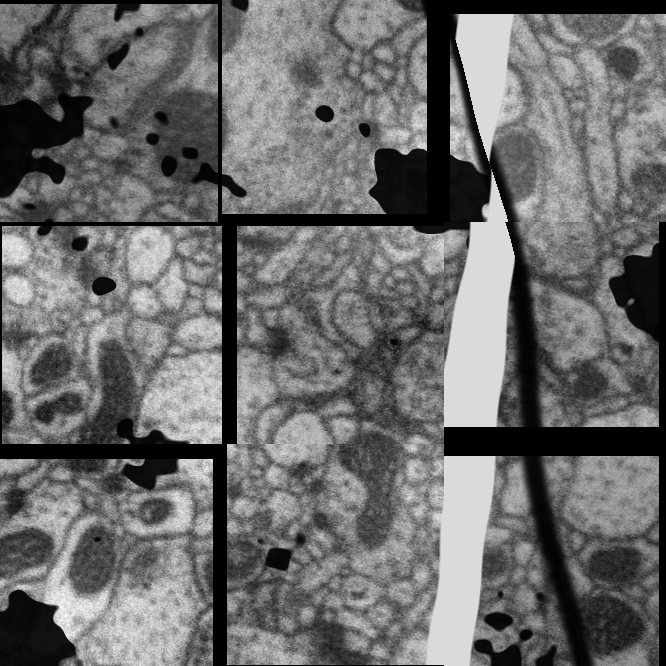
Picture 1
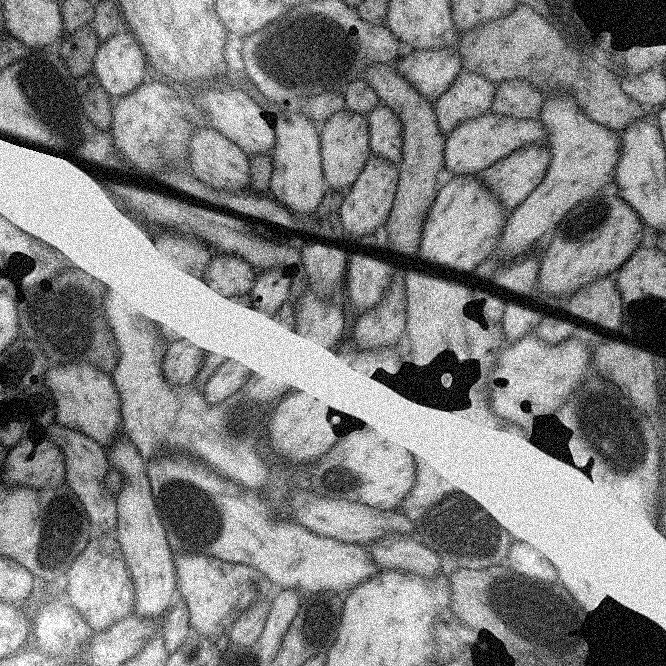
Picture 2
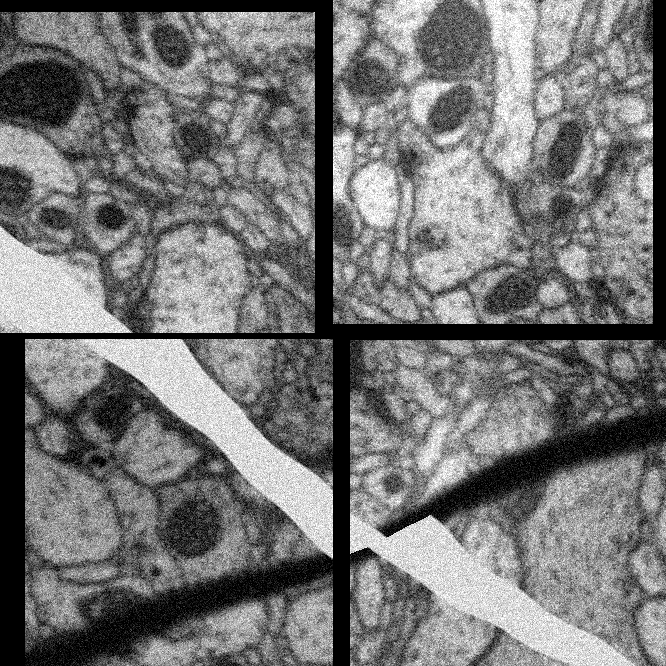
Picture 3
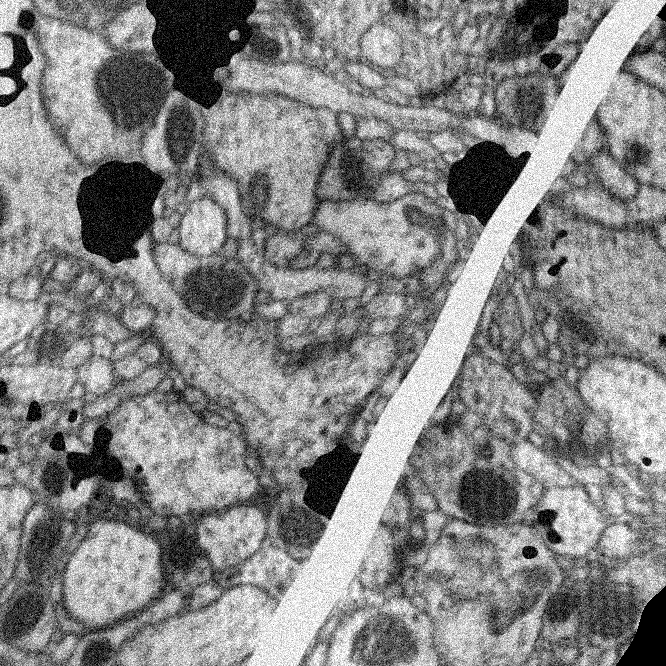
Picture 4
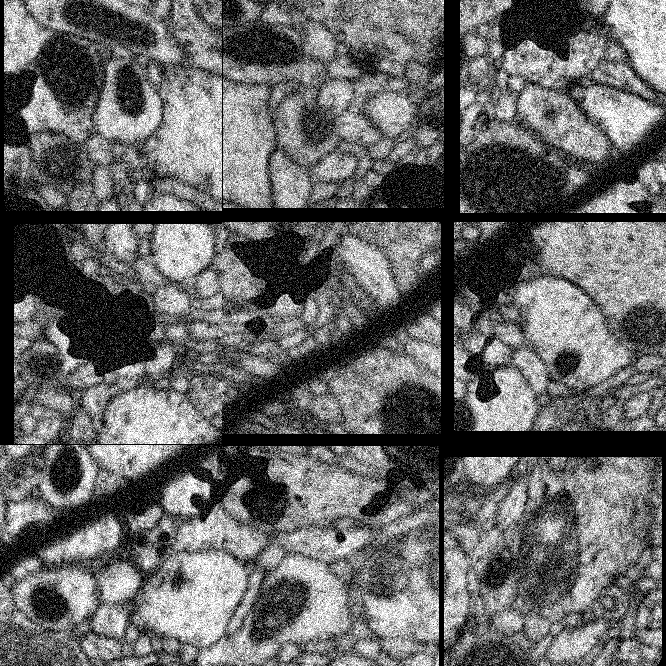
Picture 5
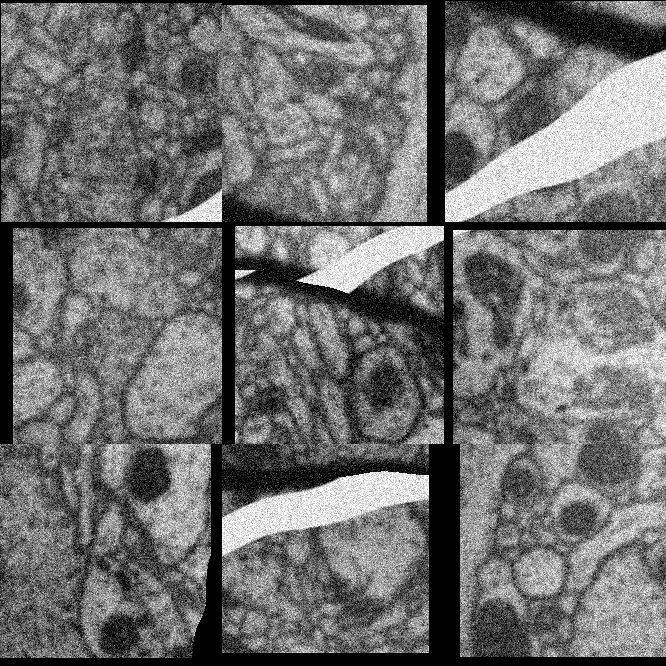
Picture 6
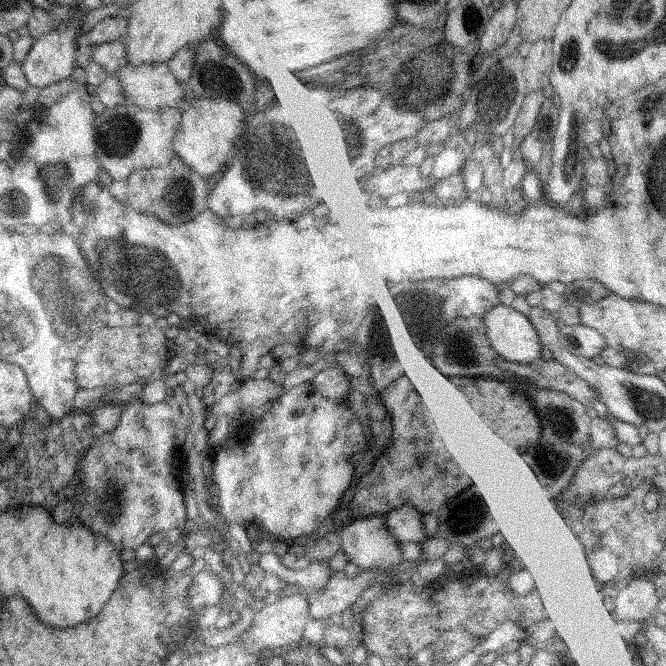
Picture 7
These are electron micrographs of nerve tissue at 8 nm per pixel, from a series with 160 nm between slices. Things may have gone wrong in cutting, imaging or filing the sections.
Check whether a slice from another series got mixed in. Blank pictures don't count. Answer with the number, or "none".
2

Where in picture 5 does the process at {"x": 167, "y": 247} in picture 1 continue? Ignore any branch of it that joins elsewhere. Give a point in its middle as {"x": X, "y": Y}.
{"x": 392, "y": 113}

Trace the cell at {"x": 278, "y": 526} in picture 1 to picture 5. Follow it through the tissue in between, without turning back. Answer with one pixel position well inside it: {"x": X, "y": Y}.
{"x": 119, "y": 239}

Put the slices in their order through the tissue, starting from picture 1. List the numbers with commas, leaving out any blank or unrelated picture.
1, 5, 3, 4, 6, 7

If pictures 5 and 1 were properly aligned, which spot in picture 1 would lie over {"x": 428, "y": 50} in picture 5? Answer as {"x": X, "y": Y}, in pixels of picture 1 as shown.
{"x": 64, "y": 213}

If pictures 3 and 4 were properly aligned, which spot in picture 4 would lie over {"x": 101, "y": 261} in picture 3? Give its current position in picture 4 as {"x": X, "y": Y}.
{"x": 91, "y": 508}

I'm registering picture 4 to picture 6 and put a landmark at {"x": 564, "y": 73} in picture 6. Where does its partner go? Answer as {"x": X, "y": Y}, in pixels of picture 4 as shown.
{"x": 282, "y": 484}

